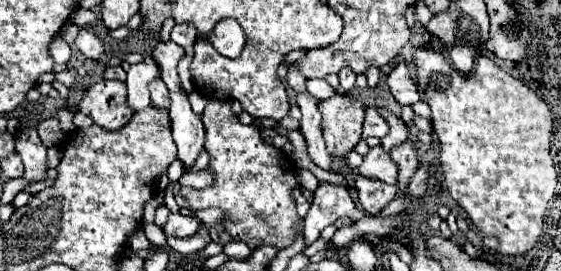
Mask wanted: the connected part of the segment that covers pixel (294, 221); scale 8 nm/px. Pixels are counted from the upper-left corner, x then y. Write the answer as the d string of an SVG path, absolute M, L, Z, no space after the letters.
M208 101L201 117L206 129L204 149L210 155L210 167L214 169L216 181L212 187L202 191L182 187L180 193L184 199L192 209L222 209L226 213L226 231L234 239L248 243L252 249L260 245L286 249L292 245L296 239L296 229L302 225L296 213L296 201L292 197L292 189L298 185L292 163L280 149L268 145L260 137L260 129L256 125L242 125L228 101Z

